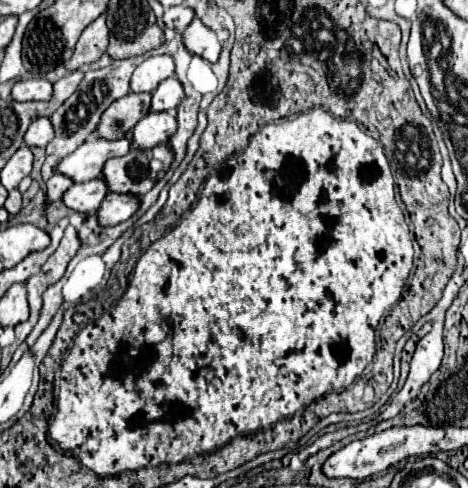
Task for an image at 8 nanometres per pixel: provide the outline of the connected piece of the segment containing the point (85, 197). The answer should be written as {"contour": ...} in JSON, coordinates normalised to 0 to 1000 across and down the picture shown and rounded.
{"contour":[[[199,365],[173,377],[156,377],[135,398],[135,414],[143,426],[165,434],[203,434],[229,393],[233,393],[233,381],[224,365]]]}

